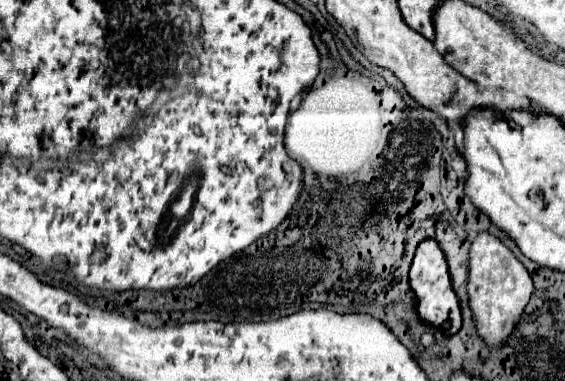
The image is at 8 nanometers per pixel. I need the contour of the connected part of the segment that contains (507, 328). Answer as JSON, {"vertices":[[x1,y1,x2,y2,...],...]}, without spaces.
{"vertices":[[481,232,471,244,467,294,469,294,469,308,473,312,475,328,479,336,485,340,485,344,503,346,511,338,519,322,519,316,523,314,531,298,531,292,533,292,533,280,525,270,525,266,499,238]]}

